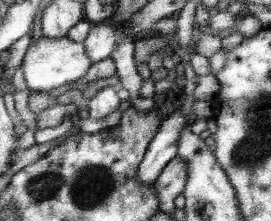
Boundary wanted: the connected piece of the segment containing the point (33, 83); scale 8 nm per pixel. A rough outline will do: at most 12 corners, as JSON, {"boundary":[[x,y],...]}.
{"boundary":[[39,38],[21,69],[29,90],[56,92],[92,66],[84,43]]}

